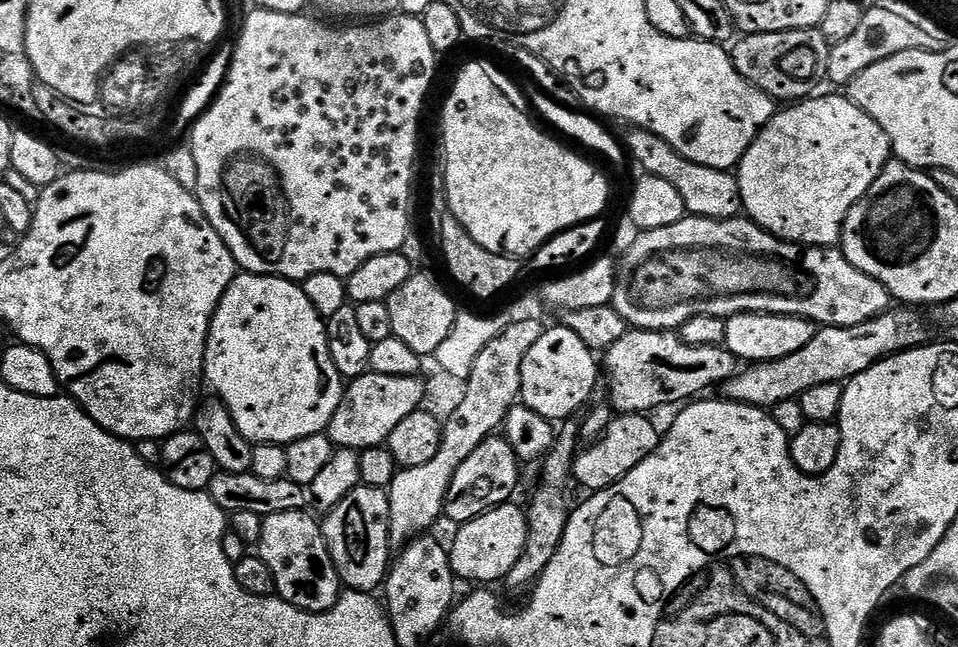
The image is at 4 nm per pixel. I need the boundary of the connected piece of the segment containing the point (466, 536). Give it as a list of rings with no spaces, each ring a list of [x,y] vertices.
[[[516,502],[499,504],[496,508],[486,510],[470,522],[459,525],[455,529],[456,537],[450,543],[452,571],[461,581],[477,580],[477,585],[488,586],[491,580],[503,581],[510,570],[514,570],[514,562],[522,558],[522,550],[526,546],[528,518],[523,507]]]

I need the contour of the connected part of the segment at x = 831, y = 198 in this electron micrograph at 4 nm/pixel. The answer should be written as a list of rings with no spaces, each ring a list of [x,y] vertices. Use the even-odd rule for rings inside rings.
[[[820,95],[777,111],[740,160],[738,179],[747,219],[789,244],[831,248],[841,243],[846,214],[887,166],[892,143],[847,95]]]

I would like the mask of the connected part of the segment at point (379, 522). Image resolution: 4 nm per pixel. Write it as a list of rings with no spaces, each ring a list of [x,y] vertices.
[[[358,486],[323,517],[324,540],[340,575],[340,583],[354,592],[375,593],[383,585],[394,556],[390,542],[390,502],[382,488]]]

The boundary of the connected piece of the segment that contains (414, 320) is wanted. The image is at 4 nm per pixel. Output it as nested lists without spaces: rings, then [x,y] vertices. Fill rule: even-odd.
[[[420,270],[413,271],[412,277],[402,282],[402,286],[388,296],[386,303],[390,319],[394,321],[393,336],[406,342],[406,346],[410,346],[410,350],[421,358],[435,357],[438,346],[446,342],[458,315],[458,307],[452,301],[451,294],[430,273]]]

